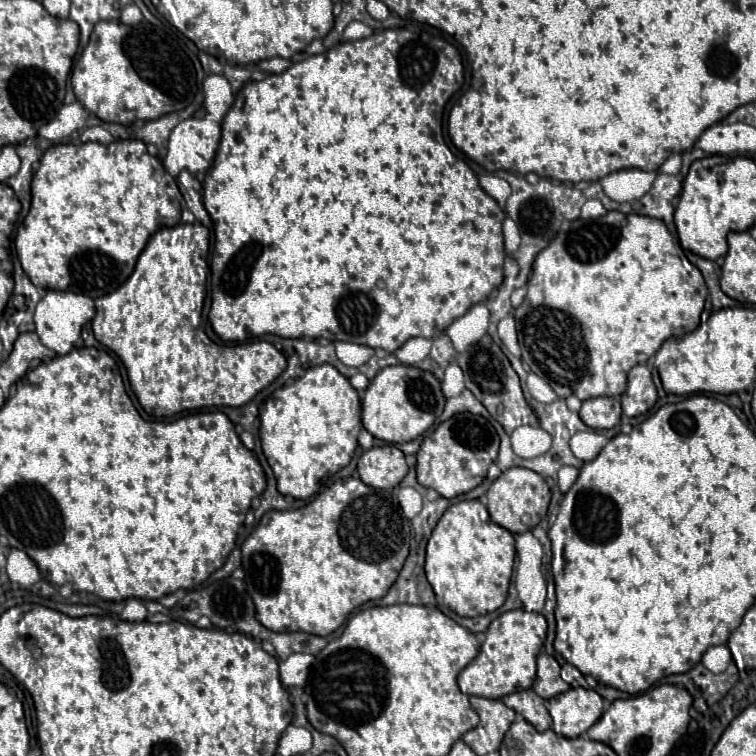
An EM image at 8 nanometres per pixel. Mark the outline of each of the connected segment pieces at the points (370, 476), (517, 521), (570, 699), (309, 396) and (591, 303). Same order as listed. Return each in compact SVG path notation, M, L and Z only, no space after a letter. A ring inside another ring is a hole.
M395 445L371 447L357 461L363 483L375 489L393 489L407 475L405 455Z
M511 467L509 471L505 471L499 479L493 481L493 485L487 491L487 509L489 509L489 517L505 527L511 533L525 533L531 531L537 523L544 518L548 511L551 500L551 491L546 480L525 467ZM529 515L531 517L531 525L523 525L523 517Z
M585 687L569 689L547 701L547 709L553 717L551 729L563 737L579 737L585 733L603 713L603 697Z
M319 365L307 369L307 373L293 385L277 389L260 408L259 419L261 447L277 479L279 493L307 500L319 491L321 479L325 475L333 475L349 465L357 449L357 437L361 431L361 403L357 391L333 365Z
M609 211L607 215L599 219L575 219L569 223L567 231L559 231L555 239L535 257L533 263L533 273L529 279L527 287L527 297L525 301L515 309L515 323L517 323L517 335L519 335L519 345L523 351L523 363L529 365L529 369L541 379L545 379L553 391L559 397L569 397L569 393L577 395L581 401L591 399L591 397L601 397L601 395L621 395L627 385L627 371L637 365L637 363L647 363L661 343L669 337L683 335L693 331L699 325L699 317L704 310L707 297L707 287L705 287L704 277L701 271L694 266L684 254L679 242L665 227L663 221L647 217L647 215L625 215L621 211Z

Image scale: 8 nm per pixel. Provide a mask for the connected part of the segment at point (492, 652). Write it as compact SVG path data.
M525 609L505 611L491 621L485 631L485 641L479 655L459 673L457 683L465 695L479 695L501 699L513 691L529 689L535 679L535 659L543 647L547 633L547 621L541 613L527 613Z

